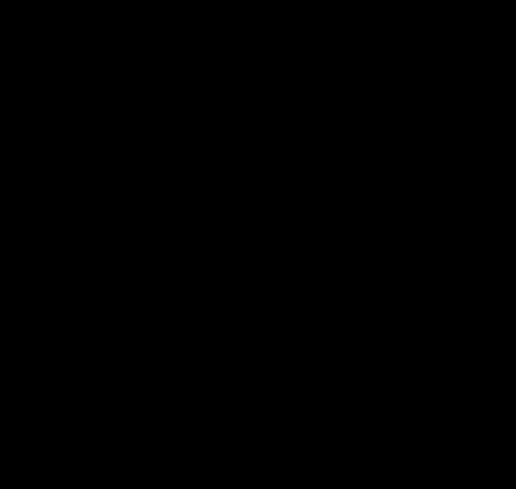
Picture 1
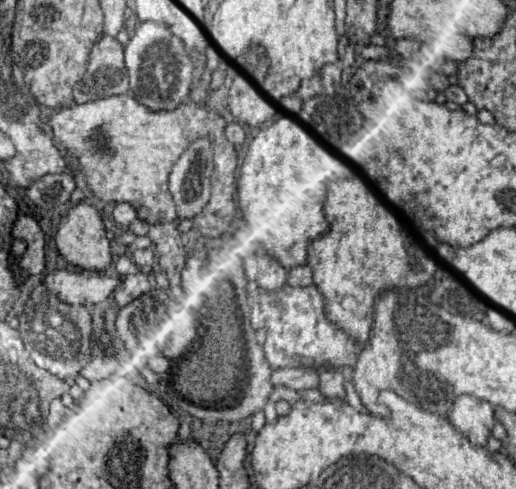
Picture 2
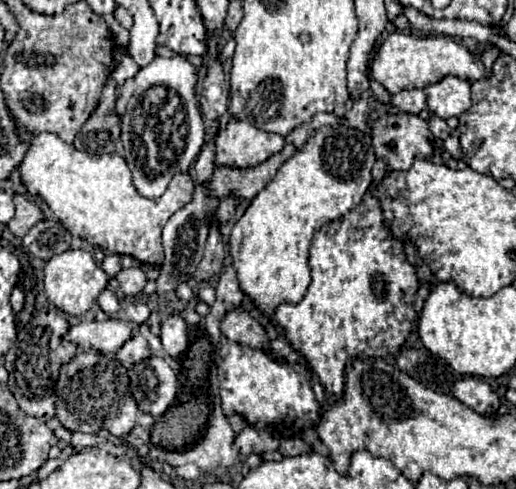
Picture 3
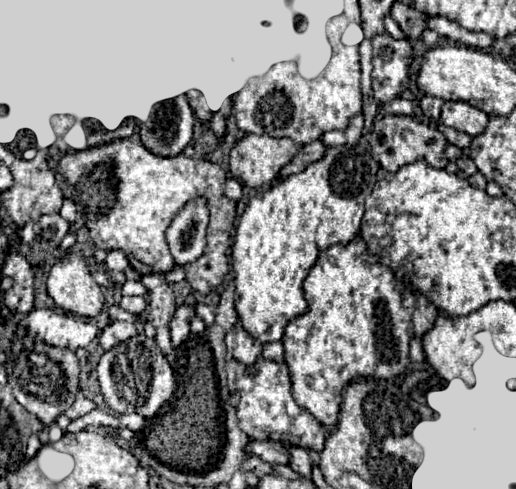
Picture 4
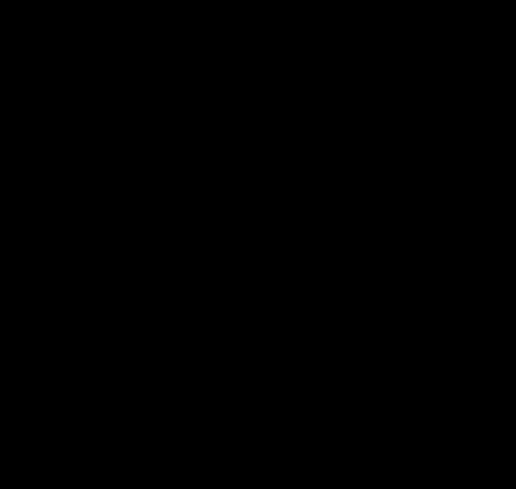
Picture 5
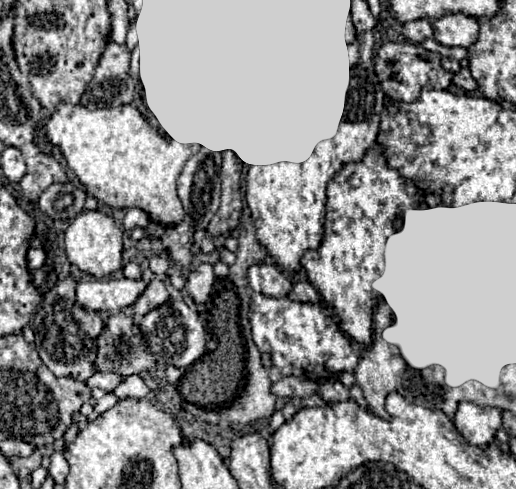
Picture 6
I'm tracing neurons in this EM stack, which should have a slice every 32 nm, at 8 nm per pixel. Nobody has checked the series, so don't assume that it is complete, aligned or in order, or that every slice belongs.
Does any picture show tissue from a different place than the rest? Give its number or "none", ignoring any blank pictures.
none

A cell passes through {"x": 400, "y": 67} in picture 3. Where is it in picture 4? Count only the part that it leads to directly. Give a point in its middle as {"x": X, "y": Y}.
{"x": 490, "y": 84}

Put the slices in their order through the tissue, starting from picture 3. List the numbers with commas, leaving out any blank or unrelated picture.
3, 6, 2, 4

